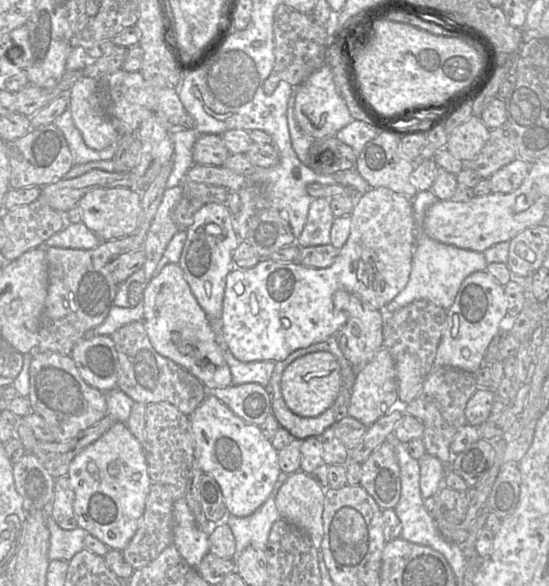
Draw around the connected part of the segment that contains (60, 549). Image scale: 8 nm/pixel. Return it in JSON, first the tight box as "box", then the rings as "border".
{"box":[46,511,89,561],"border":[[[49,511],[46,512],[46,524],[50,533],[48,548],[50,560],[70,561],[85,547],[84,539],[89,534],[85,529],[79,526],[72,530],[62,529]]]}

